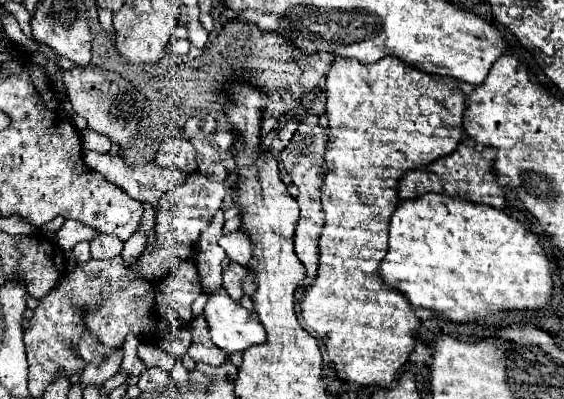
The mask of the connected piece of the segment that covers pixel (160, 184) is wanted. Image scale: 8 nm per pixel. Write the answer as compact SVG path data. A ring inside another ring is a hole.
M84 150L83 160L84 164L86 164L90 170L100 172L106 180L110 180L112 184L116 184L118 188L122 188L128 196L132 196L134 200L138 200L138 202L142 202L142 204L144 204L144 202L150 204L154 210L158 208L162 194L166 194L166 192L172 190L172 188L178 188L178 186L184 184L184 180L186 180L186 176L184 176L182 172L178 172L176 168L160 168L160 166L154 164L154 162L144 164L144 166L136 166L136 168L128 168L128 166L124 164L124 160L122 160L120 156L116 156L116 154L98 154L98 152Z

